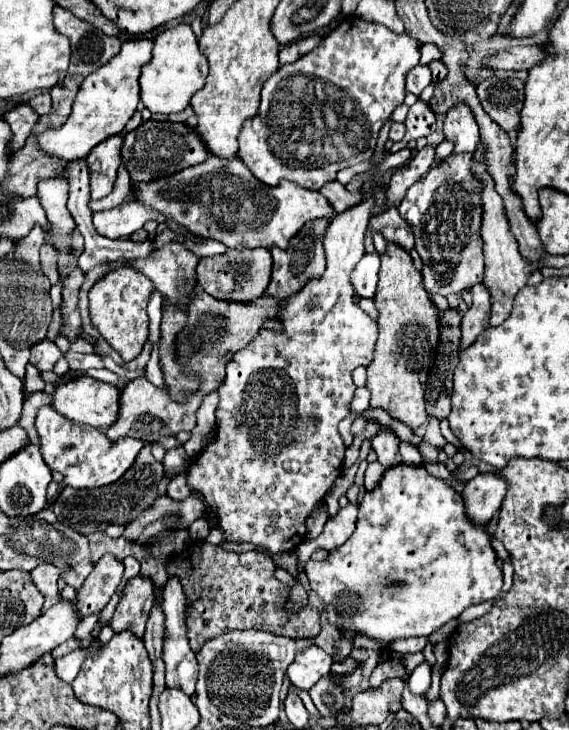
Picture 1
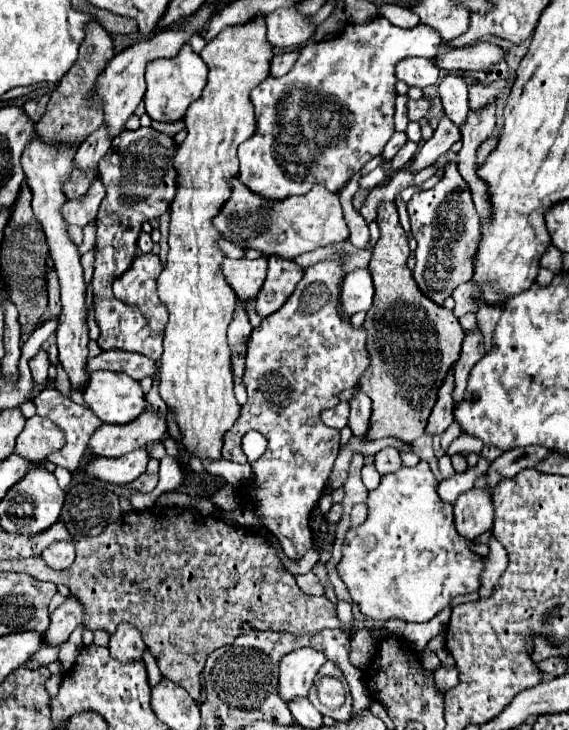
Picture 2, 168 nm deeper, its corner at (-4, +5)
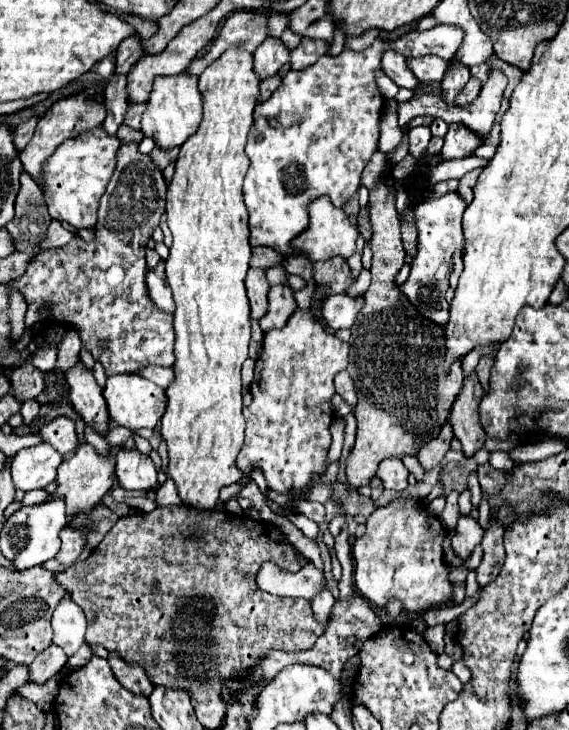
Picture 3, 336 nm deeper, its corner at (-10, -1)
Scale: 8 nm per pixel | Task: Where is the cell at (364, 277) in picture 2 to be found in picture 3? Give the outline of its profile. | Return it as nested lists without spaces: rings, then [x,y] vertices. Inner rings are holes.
[[[332,294],[320,304],[322,322],[334,330],[350,328],[356,320],[356,314],[362,308],[364,298],[352,298],[348,294]]]

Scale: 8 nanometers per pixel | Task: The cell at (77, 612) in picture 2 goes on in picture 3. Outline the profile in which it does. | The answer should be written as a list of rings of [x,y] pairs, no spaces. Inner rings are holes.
[[[52,644],[42,654],[38,654],[36,660],[28,666],[28,670],[30,670],[28,682],[34,682],[34,684],[48,682],[52,676],[56,676],[58,672],[62,672],[66,660],[68,660],[68,656],[64,654],[64,650]]]

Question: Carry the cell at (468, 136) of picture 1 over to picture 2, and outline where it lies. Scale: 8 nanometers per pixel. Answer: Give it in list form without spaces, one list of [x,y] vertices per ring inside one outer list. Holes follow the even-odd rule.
[[[446,76],[440,82],[440,98],[446,116],[456,124],[464,126],[470,106],[468,106],[468,86],[462,76]]]

